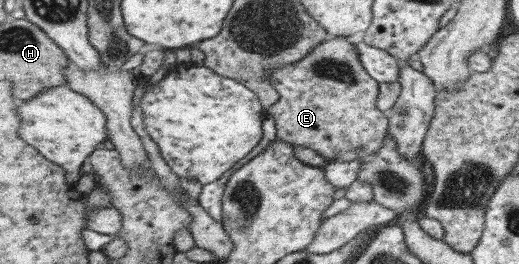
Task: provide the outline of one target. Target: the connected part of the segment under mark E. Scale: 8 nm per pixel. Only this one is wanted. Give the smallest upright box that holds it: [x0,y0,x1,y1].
[267,36,390,163]

